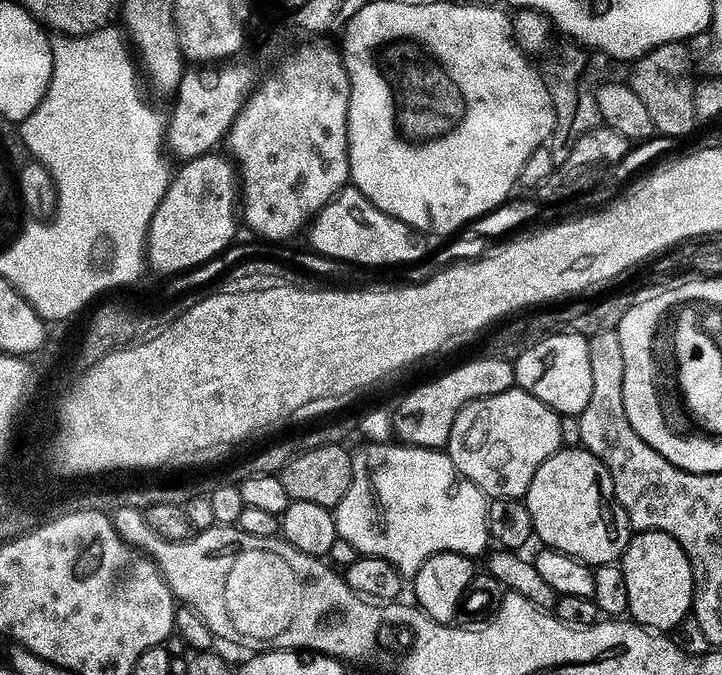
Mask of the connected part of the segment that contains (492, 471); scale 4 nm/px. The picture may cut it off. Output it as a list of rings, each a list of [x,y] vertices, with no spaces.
[[[515,387],[511,392],[503,392],[497,396],[467,404],[454,422],[454,430],[450,434],[450,442],[446,451],[460,475],[465,476],[470,482],[474,482],[474,486],[478,486],[485,497],[496,500],[523,501],[534,482],[537,470],[555,452],[561,451],[560,423],[562,423],[561,417],[554,409],[547,408],[529,392]]]

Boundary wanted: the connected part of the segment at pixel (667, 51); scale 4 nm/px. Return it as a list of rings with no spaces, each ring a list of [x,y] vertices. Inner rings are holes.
[[[669,46],[657,48],[649,56],[639,61],[640,84],[638,91],[646,110],[650,110],[652,127],[664,136],[688,136],[698,127],[696,118],[696,68],[692,56],[683,52],[683,47]]]

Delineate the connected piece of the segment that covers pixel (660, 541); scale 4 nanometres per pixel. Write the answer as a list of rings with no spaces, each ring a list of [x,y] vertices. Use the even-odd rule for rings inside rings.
[[[636,532],[624,552],[622,567],[626,574],[626,587],[630,590],[630,606],[628,611],[631,619],[640,627],[657,634],[672,634],[672,631],[693,615],[695,598],[695,580],[692,573],[690,558],[687,552],[670,534],[665,532]]]

